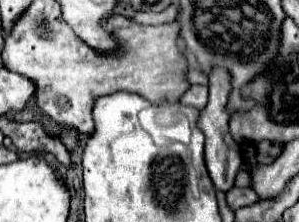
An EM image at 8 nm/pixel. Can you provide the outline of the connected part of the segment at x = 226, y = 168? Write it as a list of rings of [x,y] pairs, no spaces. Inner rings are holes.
[[[215,68],[209,76],[209,102],[207,106],[201,110],[199,118],[197,118],[197,128],[205,134],[205,164],[207,164],[207,170],[209,170],[209,176],[215,184],[215,188],[227,192],[233,182],[235,182],[235,174],[237,170],[241,168],[243,160],[235,148],[235,140],[231,138],[229,134],[229,128],[227,128],[227,122],[229,122],[229,114],[225,110],[227,106],[227,96],[229,96],[229,90],[231,90],[231,76],[227,70],[223,68]]]

